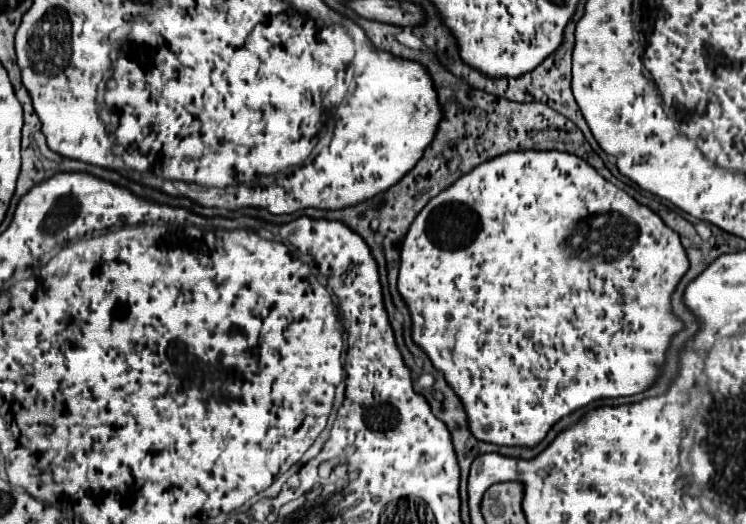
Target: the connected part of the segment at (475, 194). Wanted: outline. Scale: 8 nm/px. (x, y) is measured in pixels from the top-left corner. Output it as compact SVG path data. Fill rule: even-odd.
M521 150L479 164L427 202L409 226L399 256L397 290L411 314L411 338L427 354L431 364L443 372L459 400L463 400L467 426L481 442L535 448L563 416L601 400L603 396L633 396L645 392L659 378L673 336L683 330L683 320L671 310L671 296L683 274L689 270L689 258L679 236L651 208L641 206L627 192L607 182L593 166L579 160L575 154L559 150Z

